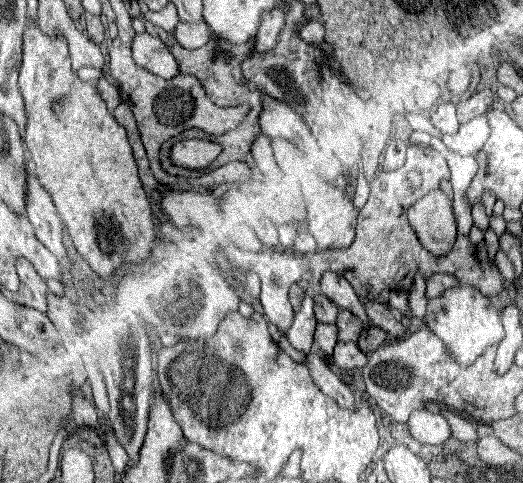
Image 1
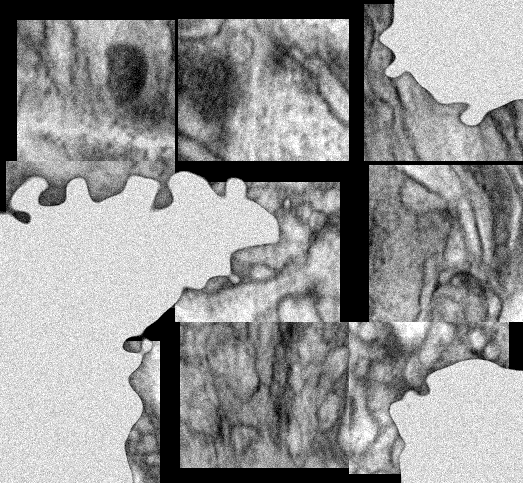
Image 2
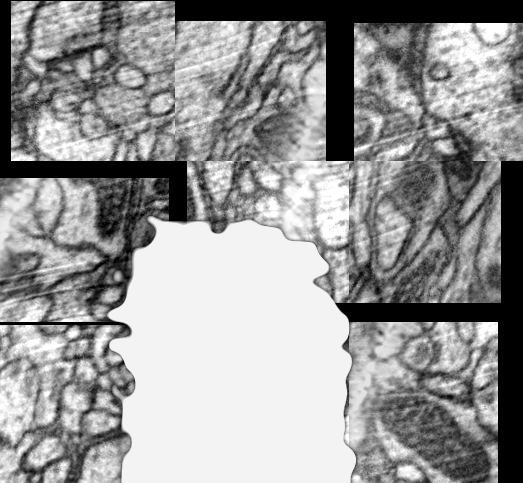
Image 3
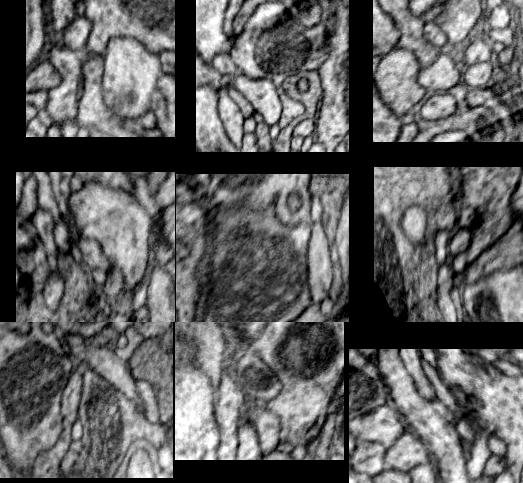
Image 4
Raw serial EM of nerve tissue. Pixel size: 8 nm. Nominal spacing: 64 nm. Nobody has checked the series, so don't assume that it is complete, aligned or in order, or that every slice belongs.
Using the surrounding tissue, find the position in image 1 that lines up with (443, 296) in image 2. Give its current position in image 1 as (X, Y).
(71, 447)

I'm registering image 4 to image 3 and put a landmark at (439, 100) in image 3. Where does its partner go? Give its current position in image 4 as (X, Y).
(193, 222)

